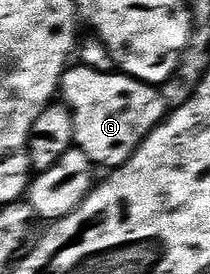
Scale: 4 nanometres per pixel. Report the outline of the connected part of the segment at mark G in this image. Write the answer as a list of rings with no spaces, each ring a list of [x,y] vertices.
[[[83,65],[69,66],[60,80],[59,94],[74,119],[75,150],[86,153],[97,168],[123,165],[166,118],[164,92],[159,86],[116,71],[98,73]]]

